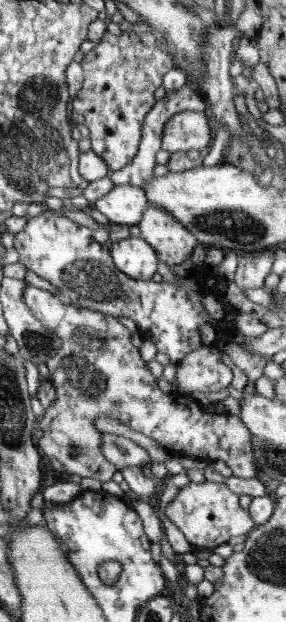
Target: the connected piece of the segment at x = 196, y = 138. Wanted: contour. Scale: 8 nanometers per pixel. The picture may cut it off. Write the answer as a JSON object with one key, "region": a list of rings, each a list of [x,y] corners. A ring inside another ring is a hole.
{"region":[[[184,111],[173,115],[164,126],[161,148],[170,154],[176,151],[201,151],[210,147],[210,125],[204,112]]]}

